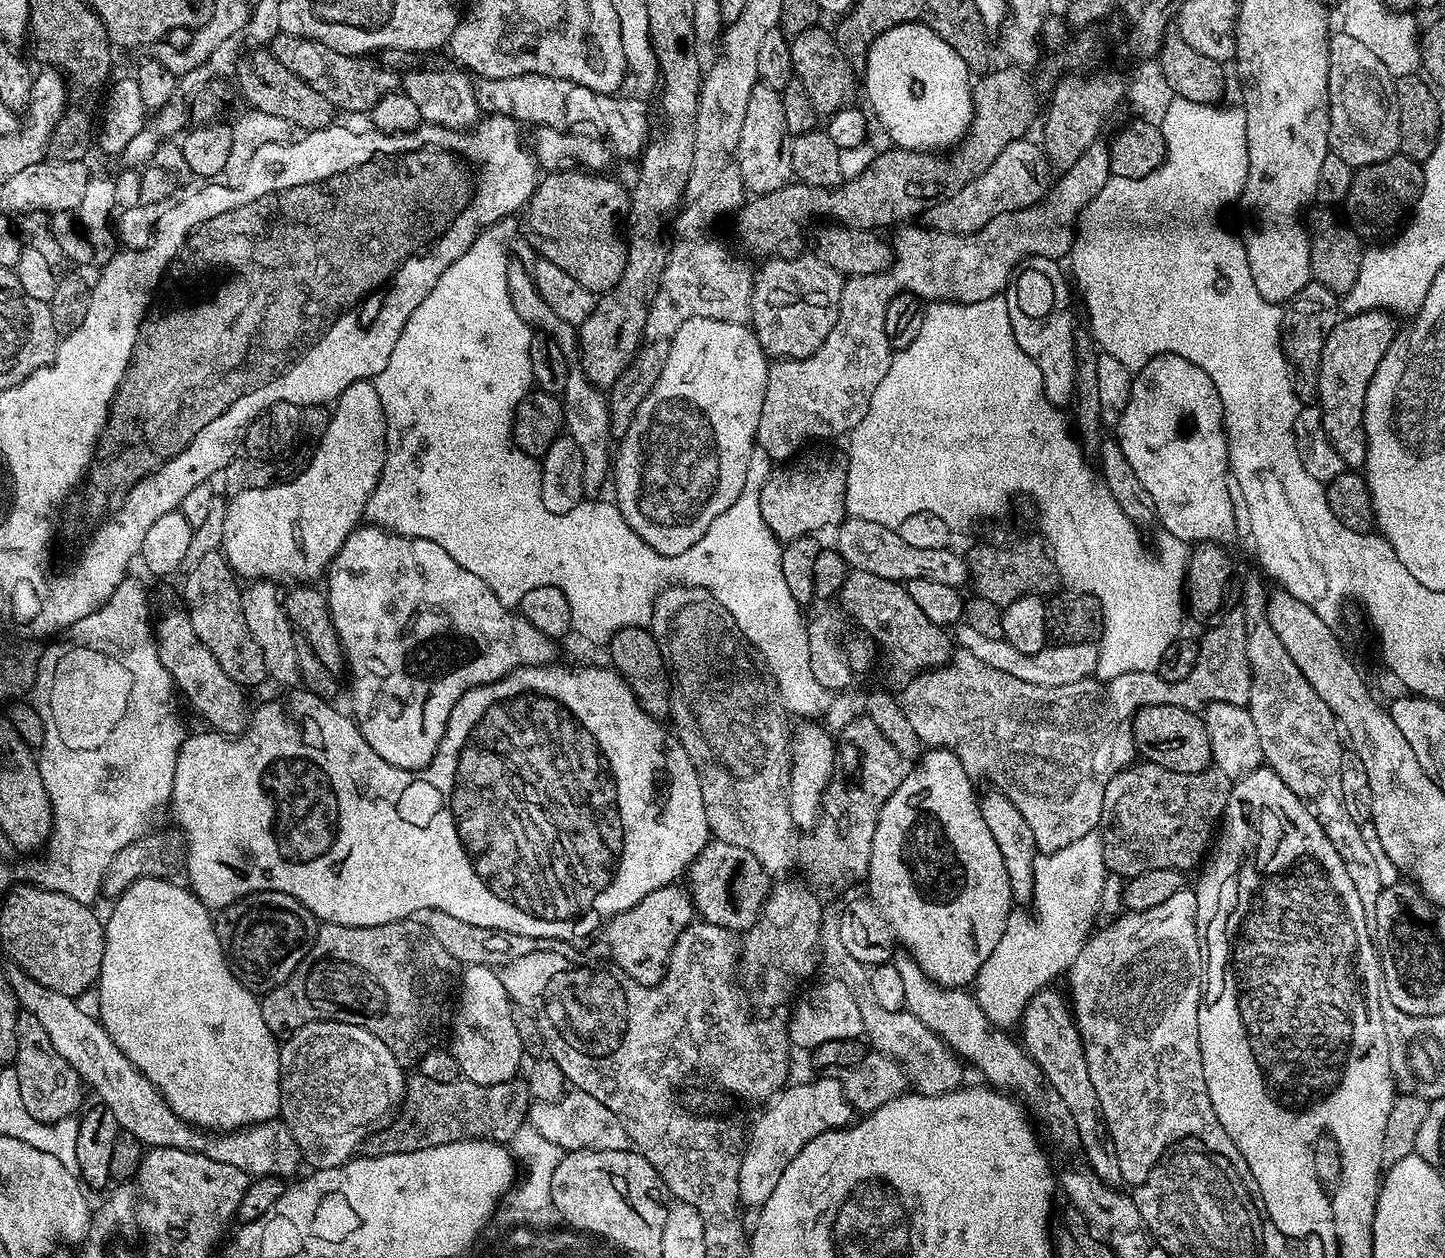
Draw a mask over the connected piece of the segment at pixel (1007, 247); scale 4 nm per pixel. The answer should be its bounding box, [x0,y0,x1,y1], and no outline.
[756,142,1111,462]

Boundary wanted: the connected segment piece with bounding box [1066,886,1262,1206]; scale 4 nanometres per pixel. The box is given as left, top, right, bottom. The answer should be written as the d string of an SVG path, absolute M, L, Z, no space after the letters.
M1188 886L1166 898L1162 906L1117 915L1101 932L1092 932L1078 958L1067 970L1066 979L1072 990L1070 1004L1074 1009L1080 1039L1084 1042L1086 1070L1090 1070L1090 1082L1094 1082L1100 1112L1104 1115L1106 1136L1118 1158L1121 1181L1129 1186L1140 1184L1177 1140L1192 1136L1201 1140L1211 1152L1222 1154L1222 1158L1230 1162L1243 1189L1253 1203L1260 1206L1262 1194L1258 1190L1258 1182L1254 1182L1254 1174L1250 1174L1246 1158L1238 1154L1238 1146L1230 1142L1230 1134L1222 1130L1222 1122L1218 1122L1218 1114L1214 1114L1214 1106L1206 1090L1202 1050L1198 1042L1198 1010L1202 999L1202 932L1199 927L1196 929L1196 920L1196 894Z

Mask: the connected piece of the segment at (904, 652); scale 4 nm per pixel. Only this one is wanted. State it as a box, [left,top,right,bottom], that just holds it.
[838,568,954,681]

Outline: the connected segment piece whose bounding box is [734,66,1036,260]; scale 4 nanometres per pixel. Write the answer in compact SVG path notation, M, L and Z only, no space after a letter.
M1007 66L989 70L979 77L972 86L972 125L968 135L960 141L955 149L956 157L952 160L952 168L940 168L937 158L931 152L915 152L895 146L889 152L873 155L871 164L866 171L857 176L845 179L837 188L815 188L809 184L789 182L778 190L765 196L752 196L734 214L736 220L736 236L744 243L748 252L759 258L779 258L788 260L791 256L799 256L805 251L804 227L815 216L829 216L829 221L845 228L862 228L865 230L884 230L891 224L903 225L912 222L915 216L923 217L927 209L941 204L946 198L958 194L962 186L966 186L978 174L982 174L1006 150L1010 142L1025 139L1029 135L1028 127L1036 120L1036 92L1028 81L1029 74L1023 67Z

